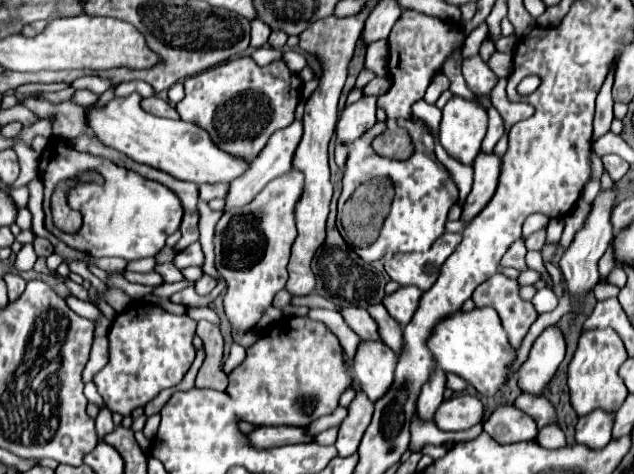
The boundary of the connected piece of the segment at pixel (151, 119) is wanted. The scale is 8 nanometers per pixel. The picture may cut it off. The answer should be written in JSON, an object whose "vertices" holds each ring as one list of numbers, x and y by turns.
{"vertices":[[134,92,128,98,110,100,104,108,86,110,88,124,94,136,106,146,124,152,140,164,148,164,152,168,168,172,178,180,194,184,230,184,234,178,242,176,250,168,248,160,232,156,230,152,218,148,212,142,210,134,198,124,152,116,140,108,140,100,142,96]]}

